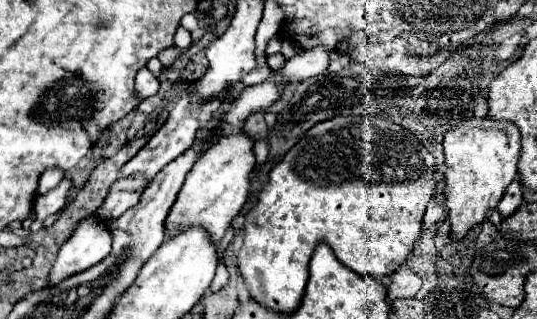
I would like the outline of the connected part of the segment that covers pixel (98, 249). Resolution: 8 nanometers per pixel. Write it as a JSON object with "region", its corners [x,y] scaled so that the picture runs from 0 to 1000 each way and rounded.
{"region":[[[160,687],[134,730],[134,743],[112,774],[104,824],[89,862],[89,893],[108,893],[112,881],[153,856],[190,818],[209,774],[201,705],[182,687]]]}

